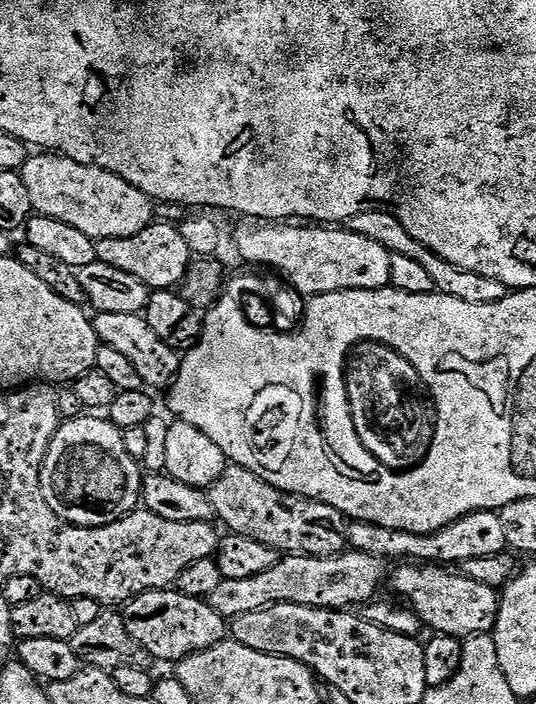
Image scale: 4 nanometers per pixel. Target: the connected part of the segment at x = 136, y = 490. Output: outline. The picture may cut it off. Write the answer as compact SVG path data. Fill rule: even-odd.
M96 414L80 415L84 416L65 419L56 432L55 443L44 459L48 471L43 477L44 493L50 510L67 524L76 528L105 528L141 507L145 481L140 476L142 468L138 461L118 449L124 445L123 431L108 418L99 420Z

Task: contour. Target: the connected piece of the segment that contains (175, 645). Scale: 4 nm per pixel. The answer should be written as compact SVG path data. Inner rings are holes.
M178 590L145 592L129 610L126 616L129 633L157 661L180 662L207 653L204 651L218 645L230 632L225 617L217 614L207 601L182 595Z

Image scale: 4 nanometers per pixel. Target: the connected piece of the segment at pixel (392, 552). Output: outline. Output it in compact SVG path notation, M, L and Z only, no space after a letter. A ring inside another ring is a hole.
M473 512L455 523L449 524L443 530L429 536L415 535L412 532L392 532L377 524L353 521L345 527L347 545L353 550L368 553L385 560L402 558L406 555L418 558L420 562L439 562L442 564L463 563L466 560L476 560L479 557L494 557L507 551L505 530L497 513Z

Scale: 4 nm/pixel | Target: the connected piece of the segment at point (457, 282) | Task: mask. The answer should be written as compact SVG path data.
M370 210L365 213L365 218L368 226L368 228L366 227L366 234L382 246L386 246L388 251L397 257L405 256L406 259L413 260L432 279L433 286L431 285L431 287L439 295L453 296L462 302L474 302L475 304L493 304L510 295L510 290L505 284L492 278L486 278L482 274L474 274L461 268L455 268L453 264L446 262L426 246L422 246L422 242L413 238L406 230L406 226L402 226L400 219L392 215L391 211Z

